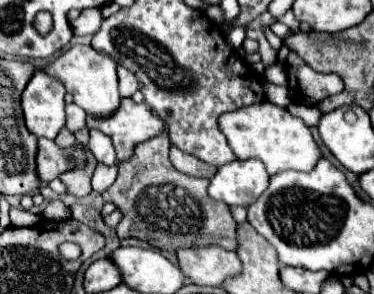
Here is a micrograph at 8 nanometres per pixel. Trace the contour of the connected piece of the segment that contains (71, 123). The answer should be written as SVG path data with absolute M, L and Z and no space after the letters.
M66 105L66 127L74 133L82 127L86 127L86 113L78 105Z

